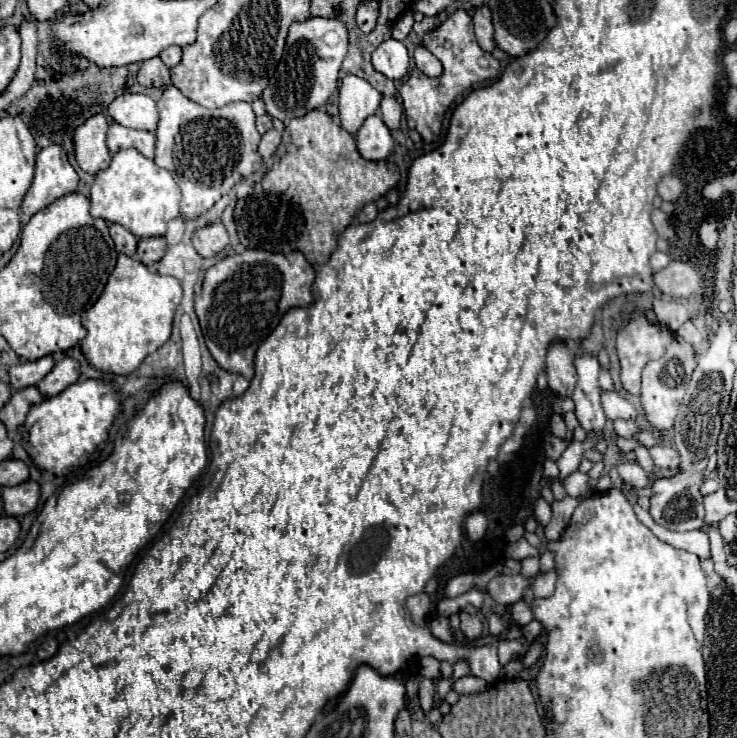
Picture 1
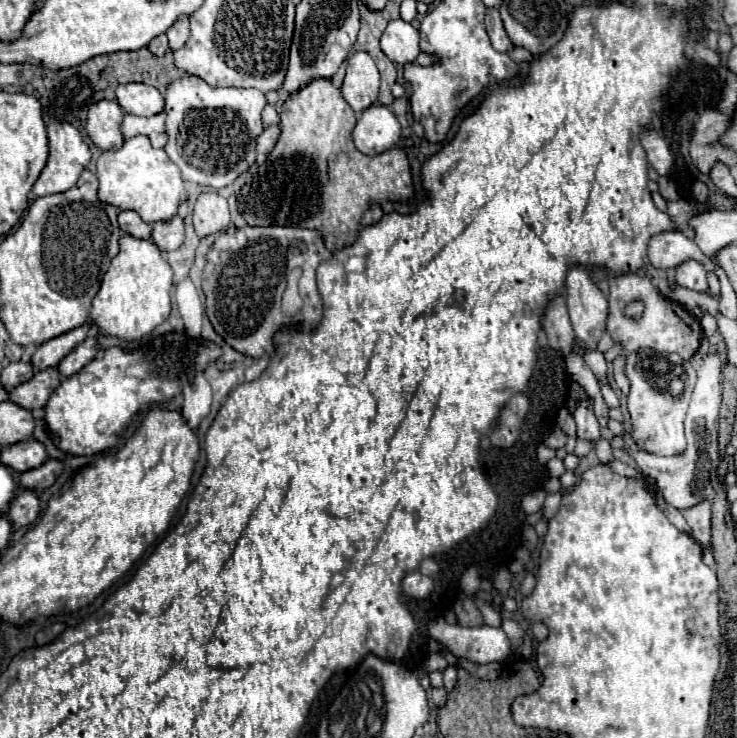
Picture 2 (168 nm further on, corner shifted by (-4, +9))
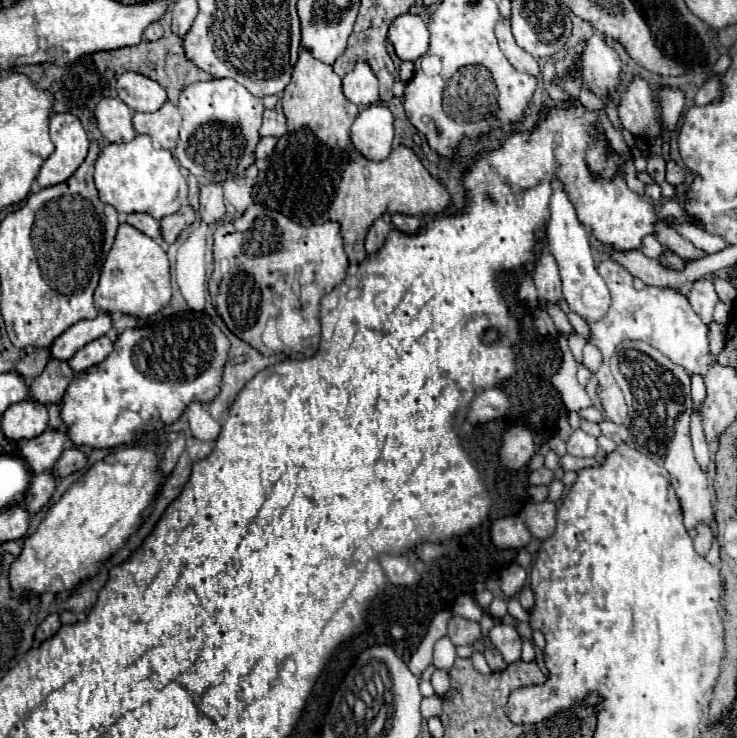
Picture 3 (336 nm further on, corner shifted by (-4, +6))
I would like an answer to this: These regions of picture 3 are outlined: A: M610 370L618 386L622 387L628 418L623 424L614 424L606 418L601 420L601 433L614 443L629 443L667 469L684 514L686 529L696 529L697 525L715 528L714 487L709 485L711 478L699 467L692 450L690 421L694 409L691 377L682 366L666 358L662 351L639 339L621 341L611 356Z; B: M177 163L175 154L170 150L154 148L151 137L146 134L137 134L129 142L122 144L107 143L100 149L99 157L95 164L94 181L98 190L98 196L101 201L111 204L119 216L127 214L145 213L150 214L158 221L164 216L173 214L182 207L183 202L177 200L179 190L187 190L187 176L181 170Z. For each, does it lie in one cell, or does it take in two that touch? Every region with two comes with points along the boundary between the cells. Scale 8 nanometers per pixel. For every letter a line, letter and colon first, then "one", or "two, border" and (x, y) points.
A: one
B: one

